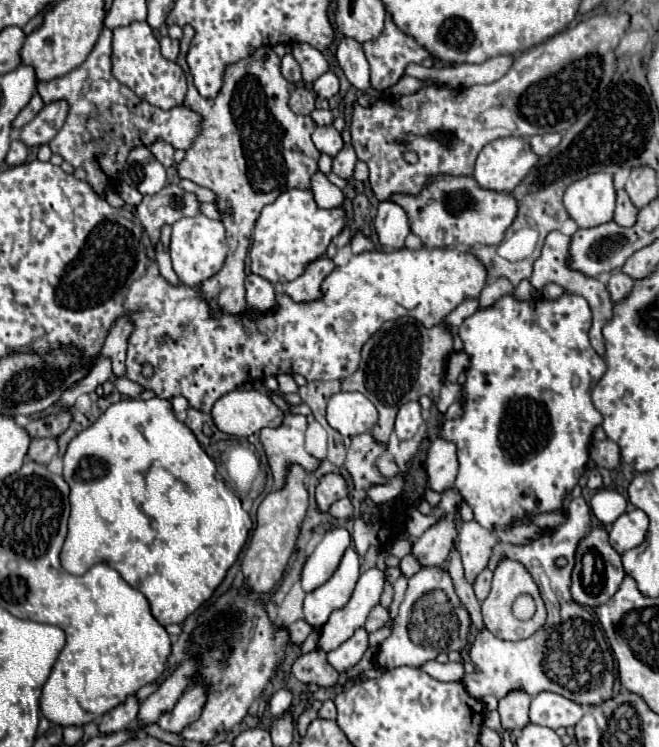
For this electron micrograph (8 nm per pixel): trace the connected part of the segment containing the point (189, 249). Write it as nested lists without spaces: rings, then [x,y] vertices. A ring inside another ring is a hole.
[[[203,214],[199,216],[185,216],[183,220],[177,220],[171,230],[171,244],[169,244],[169,256],[173,260],[173,270],[179,276],[179,282],[185,286],[199,286],[203,280],[211,278],[225,262],[227,256],[227,240],[225,240],[225,228],[219,220],[211,220]]]

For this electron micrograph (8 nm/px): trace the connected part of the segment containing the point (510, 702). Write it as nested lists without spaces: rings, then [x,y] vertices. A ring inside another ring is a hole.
[[[509,692],[503,700],[499,700],[499,714],[503,726],[507,730],[523,728],[529,722],[529,704],[531,696],[527,696],[527,692]]]

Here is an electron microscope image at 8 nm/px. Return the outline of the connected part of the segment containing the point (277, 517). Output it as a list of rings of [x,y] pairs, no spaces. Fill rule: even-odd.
[[[293,464],[287,472],[285,486],[269,492],[263,498],[263,502],[259,504],[257,528],[251,536],[249,548],[247,548],[245,558],[243,558],[245,584],[257,594],[265,594],[277,586],[277,582],[283,578],[287,562],[295,550],[299,528],[301,528],[301,522],[303,522],[307,506],[309,506],[309,494],[305,488],[305,478],[307,478],[305,468],[299,468],[297,464]]]

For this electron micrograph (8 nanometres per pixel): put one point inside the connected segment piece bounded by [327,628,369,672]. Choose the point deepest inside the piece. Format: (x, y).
(349, 653)

